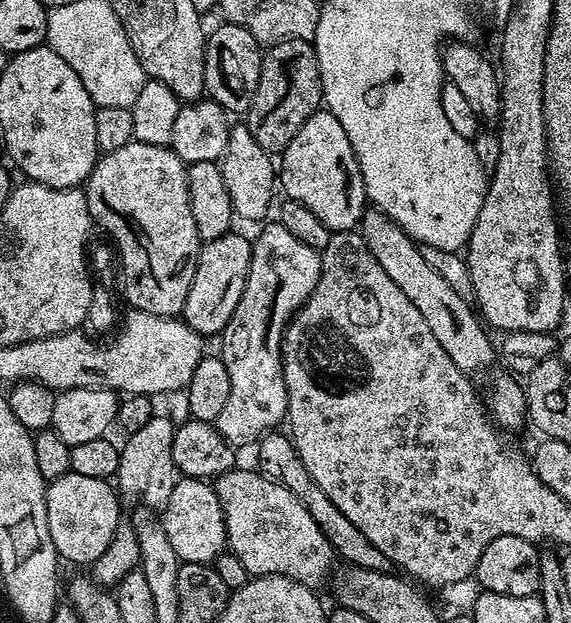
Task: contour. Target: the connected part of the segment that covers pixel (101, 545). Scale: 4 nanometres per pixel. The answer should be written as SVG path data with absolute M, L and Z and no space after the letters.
M70 473L47 482L45 512L49 536L53 536L55 551L64 563L76 562L79 566L86 562L87 565L93 564L101 552L109 548L121 525L119 502L121 503L121 498L116 487L105 478Z

